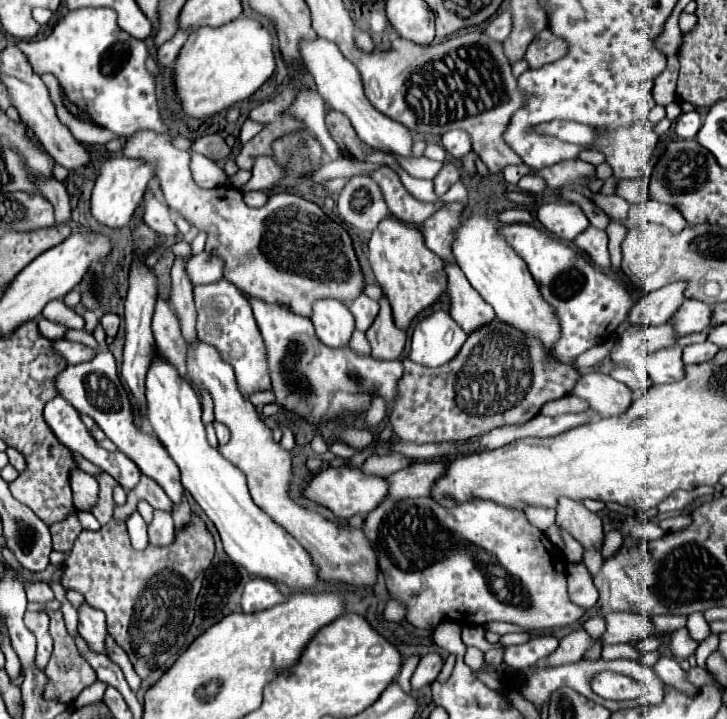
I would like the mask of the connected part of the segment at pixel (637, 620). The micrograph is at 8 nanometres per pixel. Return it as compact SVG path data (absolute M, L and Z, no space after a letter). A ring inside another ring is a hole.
M606 613L606 631L600 637L602 645L636 643L648 639L656 627L648 615L634 613Z

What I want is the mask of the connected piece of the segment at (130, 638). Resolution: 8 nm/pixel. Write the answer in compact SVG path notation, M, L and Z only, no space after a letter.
M192 513L192 521L184 529L176 529L174 543L166 547L154 547L148 545L142 551L136 551L130 543L128 531L124 523L116 523L114 519L104 525L100 531L82 531L78 539L74 541L74 547L70 551L70 557L66 559L66 571L62 577L62 585L66 589L76 589L84 595L86 603L94 609L104 611L106 615L106 627L108 633L116 639L116 643L130 655L130 661L136 669L136 673L146 679L152 669L156 669L164 659L164 663L178 655L184 647L184 639L188 633L188 627L194 619L194 603L198 597L198 591L202 587L204 571L214 559L214 537L206 529L206 523Z

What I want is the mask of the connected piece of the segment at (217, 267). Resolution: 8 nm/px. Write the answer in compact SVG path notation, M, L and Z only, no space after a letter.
M204 251L198 255L192 255L186 263L186 275L192 285L206 285L216 283L222 279L222 259L206 255Z

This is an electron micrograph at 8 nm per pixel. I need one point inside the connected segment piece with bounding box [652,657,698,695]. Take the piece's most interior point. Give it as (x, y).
(667, 668)

